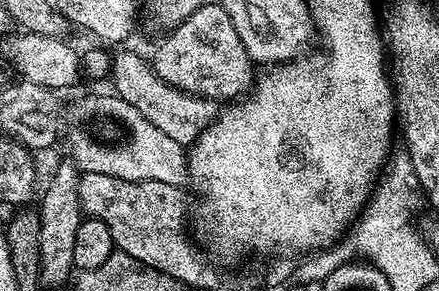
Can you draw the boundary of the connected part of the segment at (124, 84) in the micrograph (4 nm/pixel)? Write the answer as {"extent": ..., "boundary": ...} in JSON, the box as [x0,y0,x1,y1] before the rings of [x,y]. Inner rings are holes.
{"extent":[112,48,220,148],"boundary":[[[126,48],[115,49],[112,54],[112,83],[114,82],[115,88],[118,89],[115,90],[117,97],[132,104],[132,108],[136,108],[136,112],[140,112],[144,120],[160,128],[160,132],[176,140],[176,144],[183,148],[193,146],[196,139],[216,121],[220,113],[219,103],[189,94],[180,88],[172,88],[172,84],[156,76],[153,65],[147,59],[145,62],[136,51],[122,49]]]}

